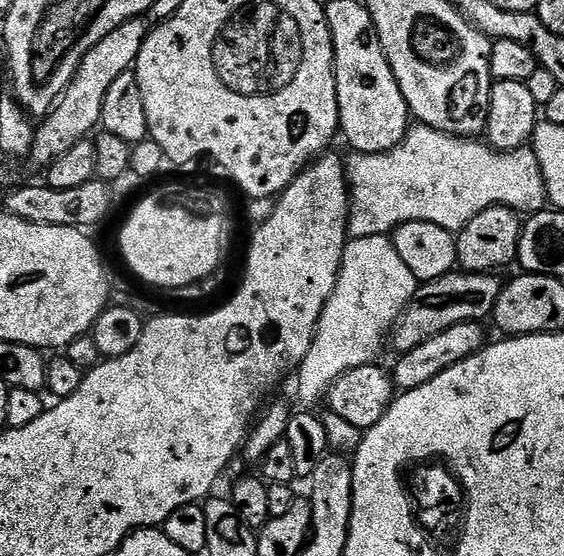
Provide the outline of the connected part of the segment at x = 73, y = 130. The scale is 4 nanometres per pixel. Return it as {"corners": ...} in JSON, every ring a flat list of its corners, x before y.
{"corners":[[143,17,132,18,126,24,114,28,110,36,86,52,78,72,60,95,59,102,52,107,51,114,35,127,31,161,36,161,41,168,51,166,56,159,70,152,74,144,85,141,100,126,102,100,106,100,106,91,110,89,110,84,114,84,114,80,118,80,118,76,129,73,135,67,138,52,142,52,142,44,148,38,150,26,144,21]]}

